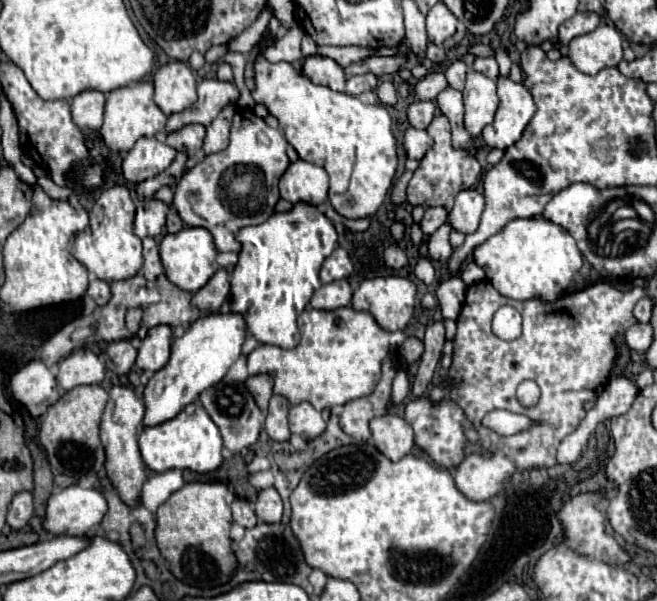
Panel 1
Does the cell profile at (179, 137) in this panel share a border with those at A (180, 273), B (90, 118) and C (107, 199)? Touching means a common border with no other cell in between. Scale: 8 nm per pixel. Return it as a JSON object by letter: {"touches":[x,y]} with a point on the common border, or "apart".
{"A":"apart","B":"apart","C":"apart"}

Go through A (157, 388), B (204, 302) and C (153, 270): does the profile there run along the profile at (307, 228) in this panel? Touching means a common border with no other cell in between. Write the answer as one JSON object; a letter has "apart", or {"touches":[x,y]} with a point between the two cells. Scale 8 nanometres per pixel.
{"A":{"touches":[243,318]},"B":{"touches":[229,283]},"C":"apart"}

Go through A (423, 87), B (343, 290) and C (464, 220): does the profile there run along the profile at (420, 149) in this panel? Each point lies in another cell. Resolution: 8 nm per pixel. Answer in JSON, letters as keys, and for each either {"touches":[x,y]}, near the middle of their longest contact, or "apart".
{"A":"apart","B":"apart","C":"apart"}

